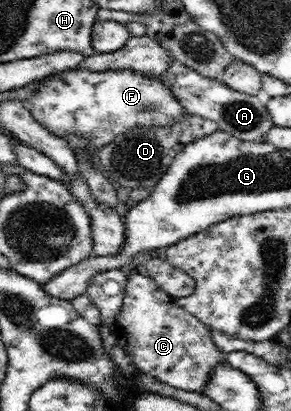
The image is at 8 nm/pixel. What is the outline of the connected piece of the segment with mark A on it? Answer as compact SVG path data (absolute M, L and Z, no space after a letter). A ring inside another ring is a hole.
M173 60L161 77L172 88L172 94L180 100L186 113L214 121L220 130L242 141L259 141L274 124L268 108L256 95L234 91L222 79L202 76L198 71L178 60Z

